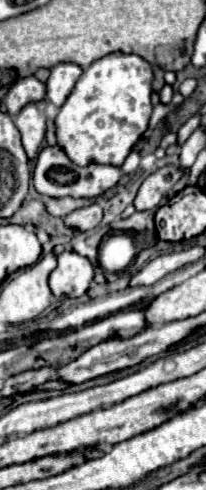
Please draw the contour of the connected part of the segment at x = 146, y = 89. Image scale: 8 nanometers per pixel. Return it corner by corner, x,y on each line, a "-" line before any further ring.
113,52
83,70
73,92
55,118
57,144
67,152
69,160
77,166
87,166
89,160
95,160
97,164
121,166
149,126
153,110
151,84
153,68
137,54

